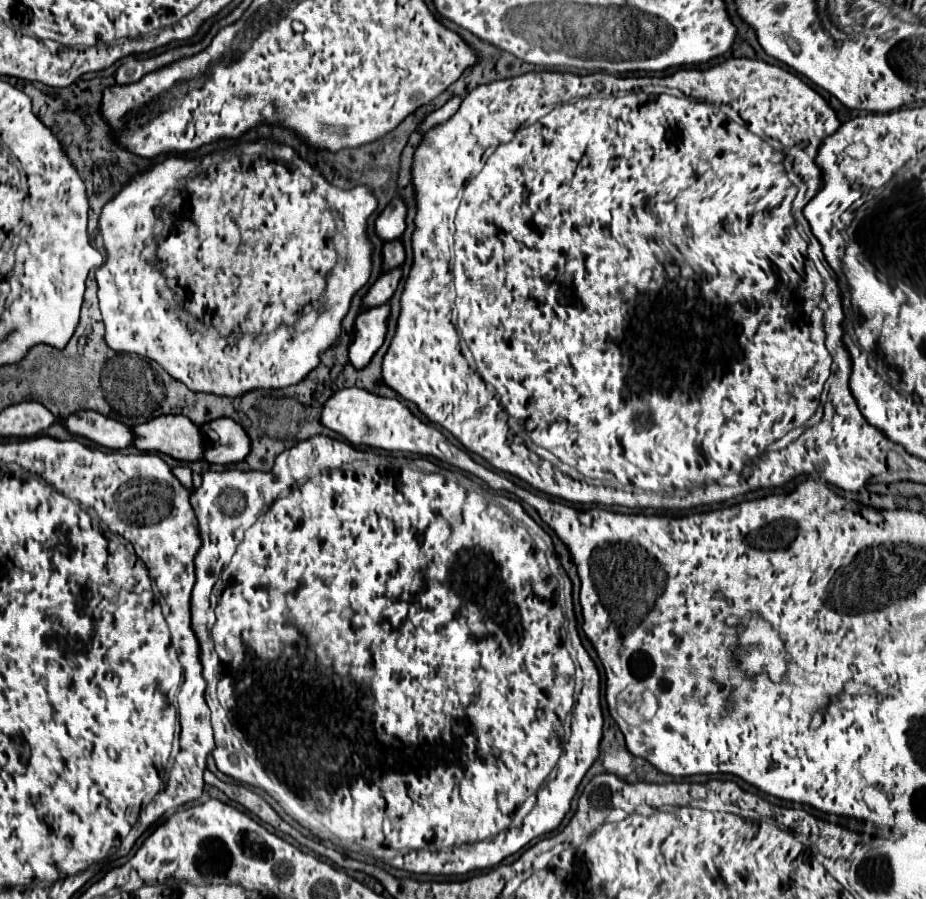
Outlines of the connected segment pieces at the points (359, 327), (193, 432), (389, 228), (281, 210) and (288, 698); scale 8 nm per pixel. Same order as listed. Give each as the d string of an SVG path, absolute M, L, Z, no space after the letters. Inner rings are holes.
M381 304L363 310L355 320L355 332L349 344L349 360L357 368L369 364L371 356L381 348L387 334L387 320L391 316L391 306Z
M181 414L157 416L133 428L133 434L135 446L143 452L161 452L183 462L203 460L207 440L201 428Z
M395 196L375 222L375 230L379 238L385 242L399 238L405 232L405 214L407 214L405 202L399 196Z
M261 140L261 142L255 142L255 144L239 144L239 146L231 146L231 148L229 148L229 150L225 150L225 152L221 152L221 158L219 158L219 160L214 160L214 157L213 157L213 156L211 156L211 155L207 155L207 156L205 156L205 157L202 157L202 158L183 158L183 156L167 156L167 158L165 158L165 160L163 160L163 162L157 162L157 164L153 164L153 166L151 166L151 168L149 168L149 170L145 170L145 172L139 172L139 174L137 174L137 176L133 176L133 178L131 178L131 180L129 180L129 182L127 182L127 184L125 184L125 186L123 186L123 188L121 188L121 190L119 190L119 192L117 192L117 194L115 194L115 196L113 196L113 200L109 200L109 202L107 202L107 204L105 204L105 206L103 206L103 210L101 210L101 216L99 216L99 232L101 232L101 236L103 236L103 244L105 244L105 250L107 250L107 260L105 260L105 262L103 262L103 264L101 264L101 266L99 266L99 268L97 268L97 272L95 272L95 280L97 280L97 284L99 284L99 308L101 308L101 316L103 316L103 322L105 322L105 342L107 342L107 346L109 346L109 348L111 348L111 350L115 350L115 352L133 352L133 354L139 354L139 356L145 356L145 358L149 358L149 360L153 360L153 362L157 362L157 364L159 364L159 366L163 366L163 370L165 370L165 372L167 372L167 374L169 374L169 376L171 376L171 378L173 378L173 380L179 380L179 382L183 382L183 384L185 384L185 386L187 386L187 388L189 388L189 390L191 390L191 392L209 392L209 394L215 394L215 396L227 396L227 398L239 398L239 396L243 396L243 394L247 394L247 392L251 392L251 390L281 390L281 388L287 388L287 386L293 386L293 384L299 384L299 382L301 382L301 380L303 380L303 378L305 378L305 376L307 376L307 374L309 374L309 372L311 372L311 370L315 370L315 368L317 368L317 366L319 366L319 356L321 356L321 354L323 354L323 352L325 352L325 350L329 350L329 348L333 348L333 346L337 346L337 344L339 344L339 334L341 334L341 320L343 320L343 318L345 318L345 314L347 314L347 312L349 312L349 306L351 306L351 298L353 298L353 296L355 296L355 292L357 292L357 290L361 290L361 288L363 288L363 286L365 286L365 284L367 284L367 280L369 280L369 276L371 276L371 268L373 268L373 262L371 262L371 252L373 252L373 246L371 246L371 242L369 242L369 238L367 238L367 218L369 218L369 216L371 216L371 214L373 214L373 210L375 210L375 208L377 208L377 198L375 198L375 196L373 196L373 190L371 190L371 188L369 188L369 186L365 186L365 184L359 184L359 186L355 186L355 188L351 188L351 190L341 190L341 188L335 188L335 186L331 186L331 184L329 184L329 182L327 182L327 180L325 180L325 178L323 178L323 176L321 176L321 174L319 174L319 172L317 172L317 170L315 170L315 168L313 168L313 166L311 166L311 164L309 164L309 162L305 162L305 160L299 160L299 156L297 156L297 154L295 154L295 150L291 150L291 148L287 148L287 146L281 146L281 144L271 144L271 142L269 142L269 140ZM173 190L177 190L177 192L175 192L175 196L173 196L173 198L171 198L171 200L169 200L169 202L167 202L167 204L165 204L165 206L163 206L163 208L161 208L161 214L159 214L159 216L161 216L161 220L163 220L163 230L161 230L161 232L159 232L159 234L155 234L155 224L153 224L153 216L155 216L155 212L153 212L153 208L155 208L155 204L157 204L157 202L159 202L159 200L161 200L161 196L165 196L165 194L167 194L167 192L173 192ZM331 208L337 208L337 216L341 216L341 232L343 232L343 236L345 236L345 238L347 238L347 254L345 254L345 256L343 256L343 258L339 258L339 252L337 252L337 250L335 250L335 246L333 246L333 234L335 234L335 232L337 232L337 224L335 224L335 212L333 212L333 210L331 210ZM153 256L157 256L157 260L159 260L159 262L157 262L157 266L155 266L155 272L161 272L161 274L163 274L163 276L165 276L165 278L167 278L167 280L169 280L169 278L173 278L173 280L175 280L175 282L177 282L177 286L181 286L181 288L183 288L183 290L185 290L185 310L187 310L187 312L189 312L189 314L191 314L191 316L197 316L197 318L199 318L199 308L203 308L203 312L205 312L205 324L207 324L207 326L213 326L213 328L209 328L209 330L207 330L207 332L195 332L195 330L193 330L193 328L189 328L189 326L185 326L185 324L183 324L183 322L179 322L179 318L177 318L177 312L175 312L175 310L171 310L171 308L169 308L169 304L167 304L167 302L165 302L165 300L159 300L159 298L157 298L157 296L155 296L155 294L157 294L157 288L155 288L155 282L153 282Z
M315 436L281 452L271 472L207 472L203 474L201 488L191 496L191 504L195 506L199 532L203 538L203 546L195 556L197 580L191 596L191 628L199 642L199 660L203 664L203 676L207 680L205 700L211 710L211 726L215 732L213 758L217 762L217 768L239 782L265 790L293 820L311 830L318 839L331 840L345 850L369 854L393 868L401 868L413 874L449 876L489 870L501 864L501 860L509 854L519 852L533 838L553 832L569 812L571 798L575 796L581 778L599 756L603 728L603 714L599 704L599 672L577 634L577 622L571 604L572 582L559 562L552 538L523 510L521 503L489 491L462 471L439 468L425 458L403 460L381 456L371 450L355 450L347 442L333 440L329 436ZM552 571L558 572L562 580L565 579L560 591L555 591L560 580L551 578ZM217 576L221 578L217 584L219 596L213 624L211 594ZM561 626L565 626L567 632L565 644L568 652L563 646L565 638ZM217 656L221 660L221 680ZM572 710L571 736L565 742L561 754L563 722L567 712ZM553 768L555 778L547 780L547 776L554 772L551 772Z

